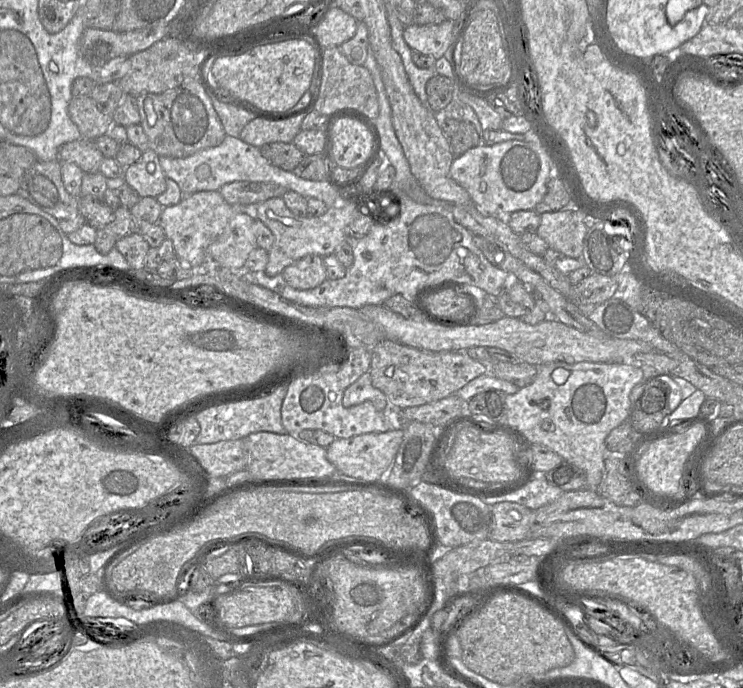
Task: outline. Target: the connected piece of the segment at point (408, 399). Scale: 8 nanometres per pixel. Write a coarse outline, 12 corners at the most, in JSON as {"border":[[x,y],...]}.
{"border":[[384,339],[372,386],[401,409],[455,394],[488,374],[466,350]]}

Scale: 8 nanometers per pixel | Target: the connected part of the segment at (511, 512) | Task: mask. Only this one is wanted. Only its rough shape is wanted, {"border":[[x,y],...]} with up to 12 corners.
{"border":[[500,502],[491,508],[489,539],[528,536],[533,510]]}

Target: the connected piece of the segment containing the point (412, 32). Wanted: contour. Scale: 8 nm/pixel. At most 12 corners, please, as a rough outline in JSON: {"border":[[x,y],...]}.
{"border":[[456,20],[437,25],[411,23],[405,43],[423,55],[450,55]]}

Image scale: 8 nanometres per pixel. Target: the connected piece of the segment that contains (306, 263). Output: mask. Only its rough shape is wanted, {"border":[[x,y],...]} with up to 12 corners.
{"border":[[302,257],[281,274],[297,290],[327,279],[324,258]]}

